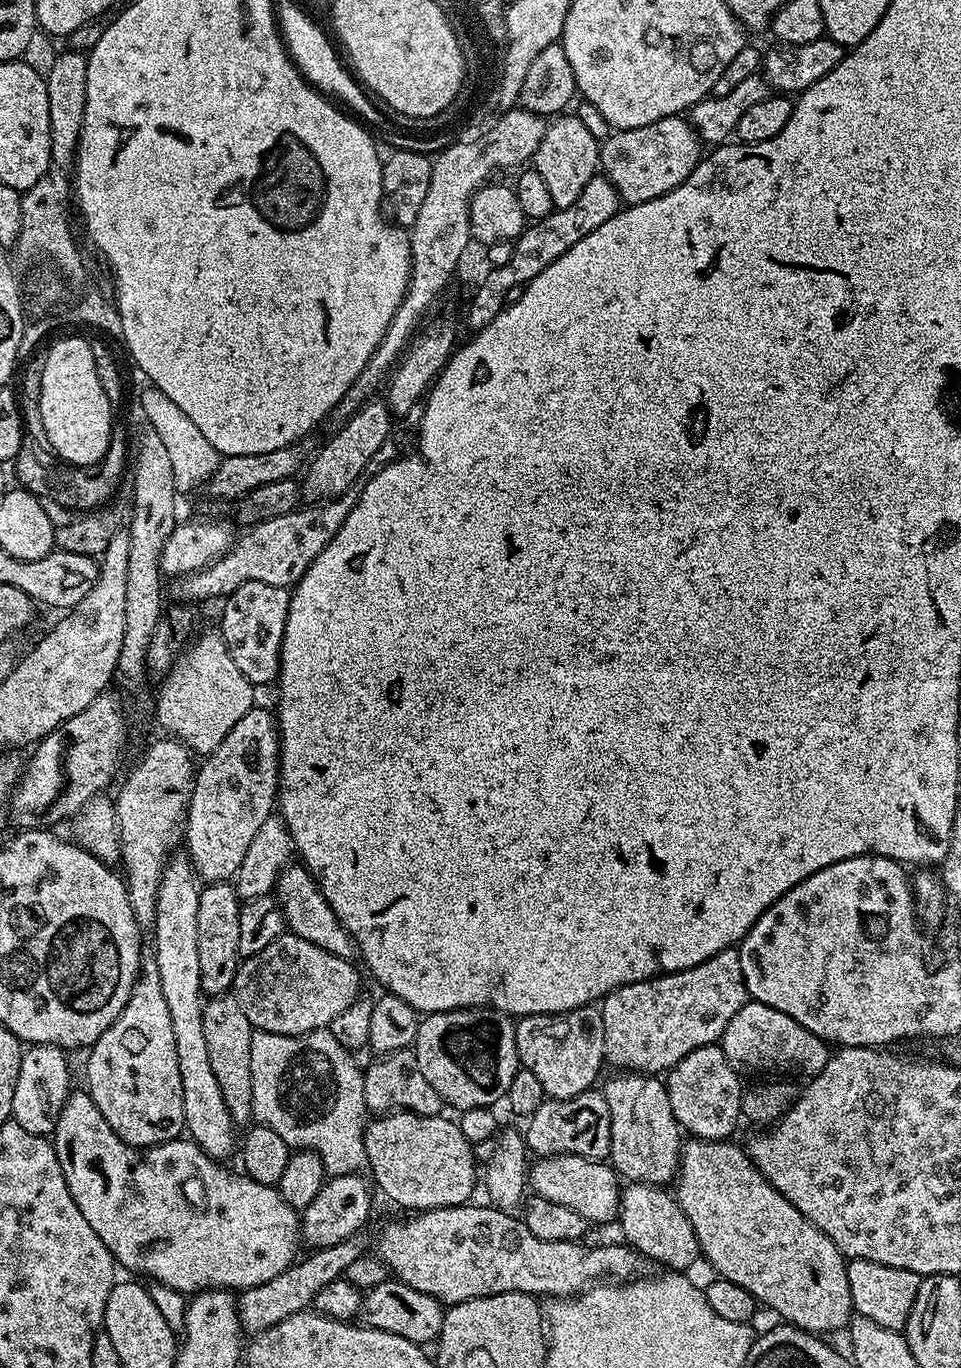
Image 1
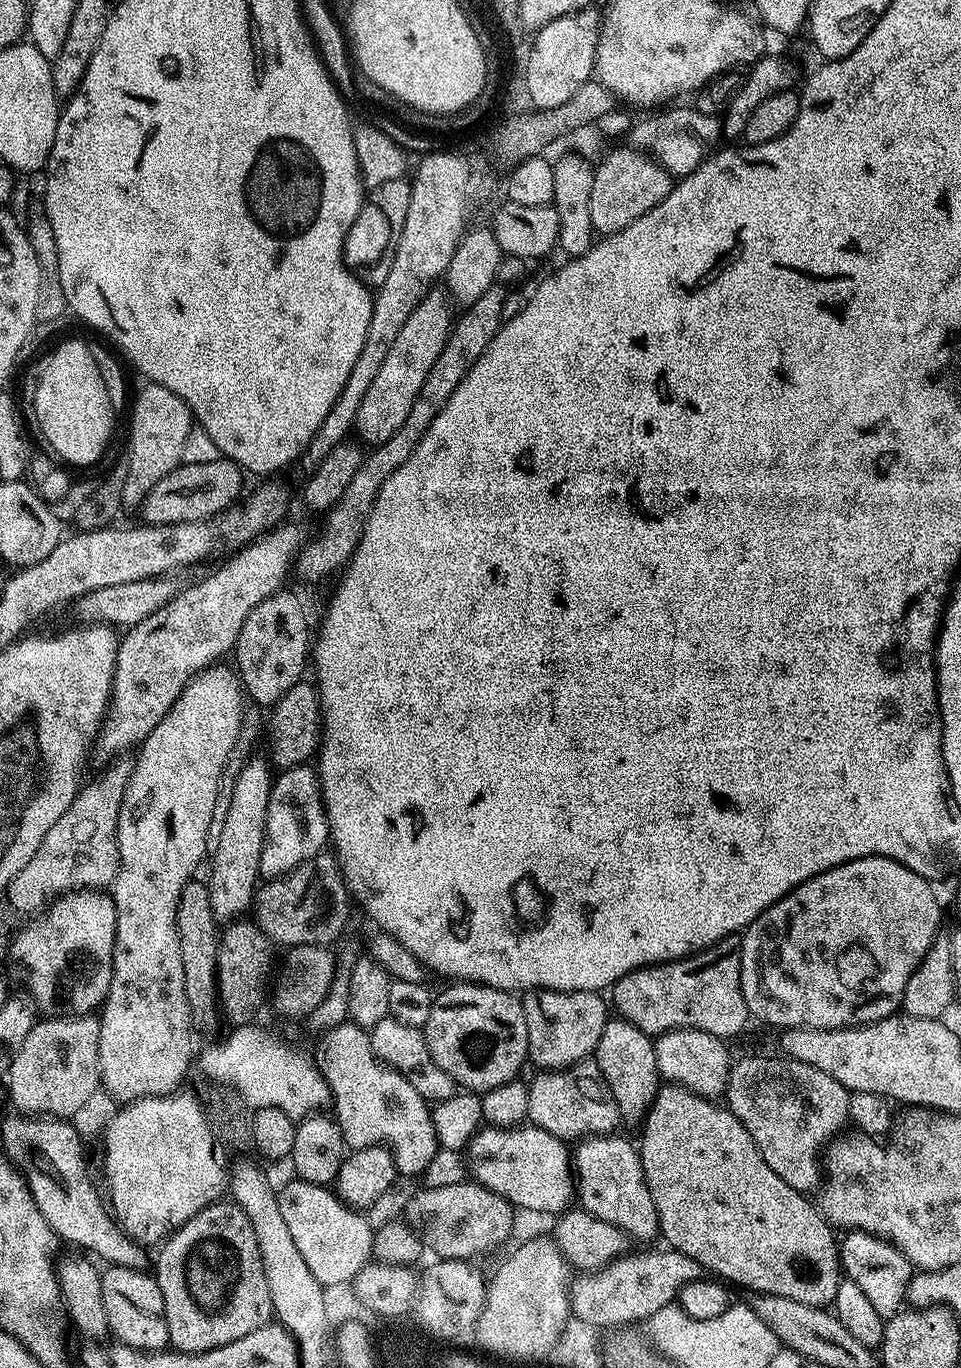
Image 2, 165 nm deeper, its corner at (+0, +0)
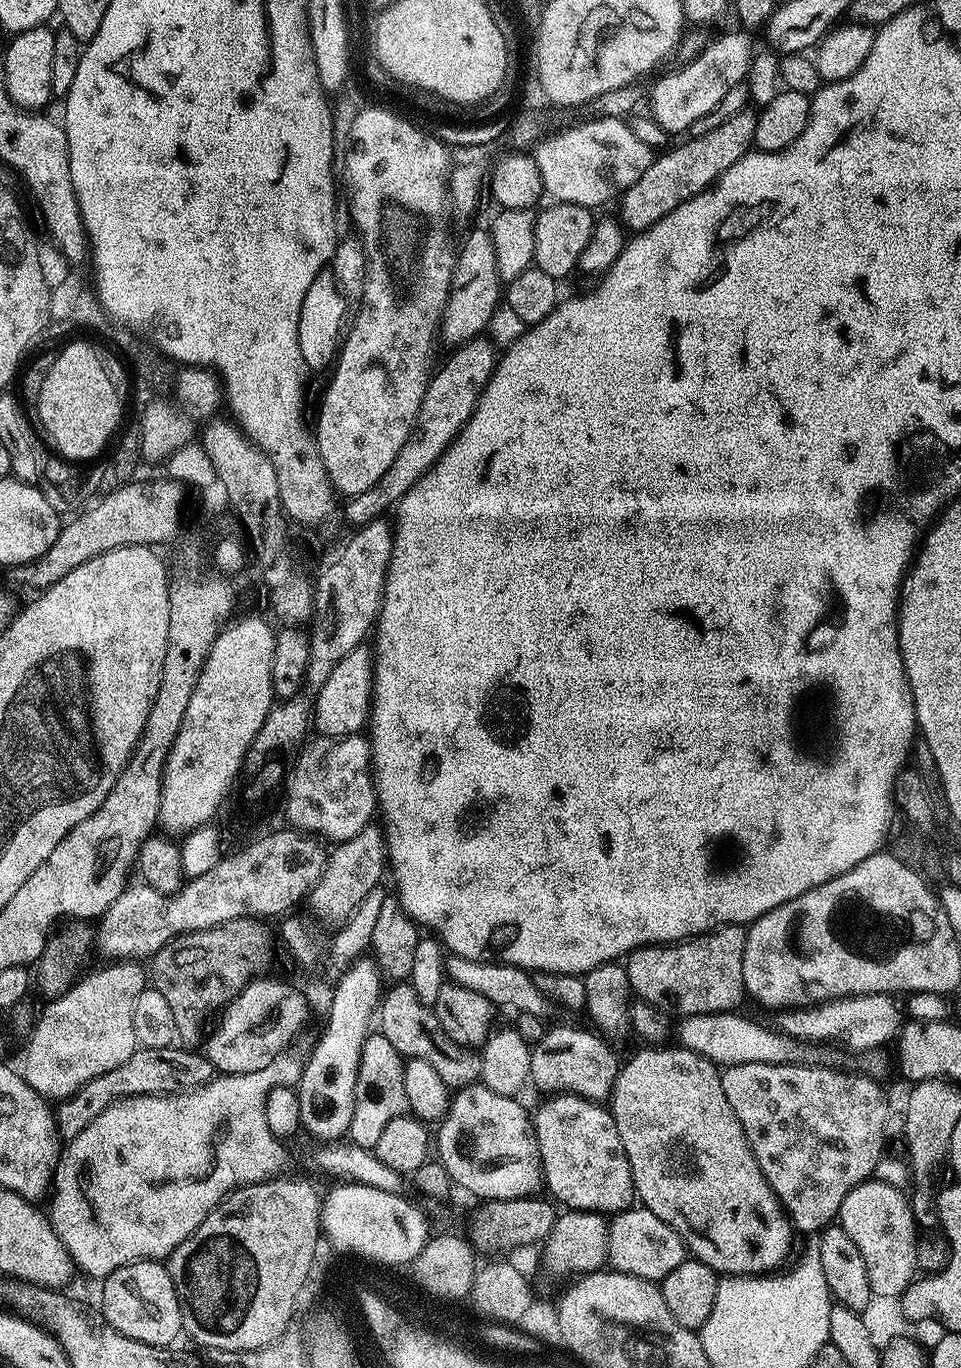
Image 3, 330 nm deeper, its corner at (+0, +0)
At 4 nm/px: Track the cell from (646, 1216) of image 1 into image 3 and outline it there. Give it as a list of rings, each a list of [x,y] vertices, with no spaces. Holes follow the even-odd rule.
[[[556,1094],[545,1100],[534,1112],[534,1127],[547,1195],[557,1205],[577,1212],[615,1214],[633,1207],[637,1194],[632,1167],[611,1111],[580,1096]]]

